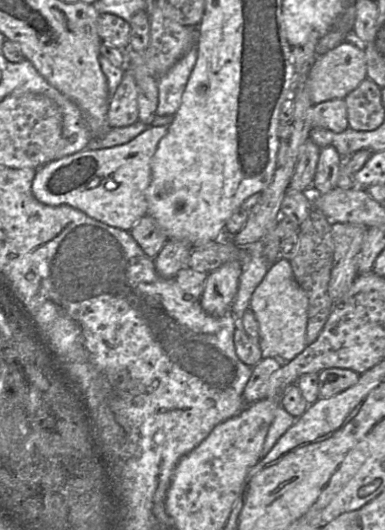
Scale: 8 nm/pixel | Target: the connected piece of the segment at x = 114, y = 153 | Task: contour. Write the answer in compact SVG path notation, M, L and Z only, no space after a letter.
M151 124L125 144L98 150L85 149L52 160L36 170L32 193L45 205L69 205L109 226L130 231L147 215L145 192L151 180L151 162L168 128Z

